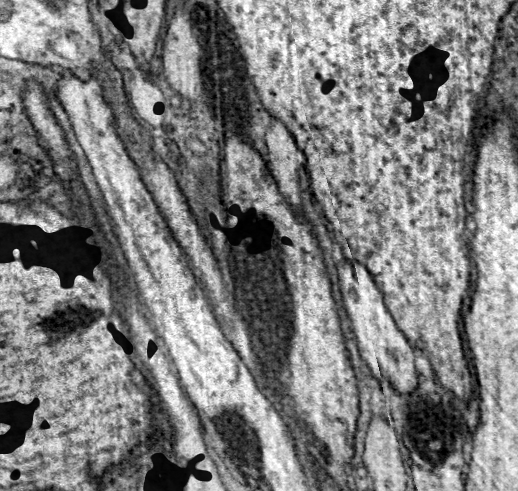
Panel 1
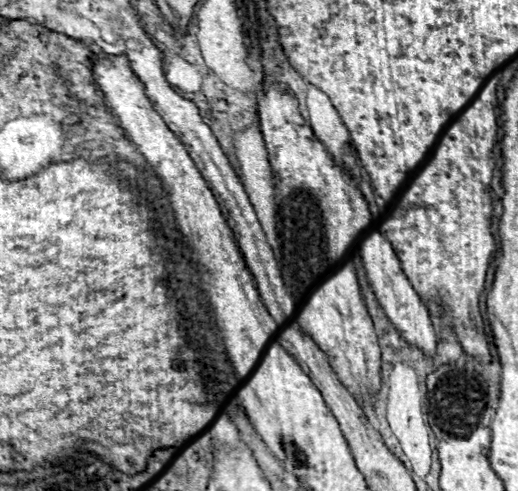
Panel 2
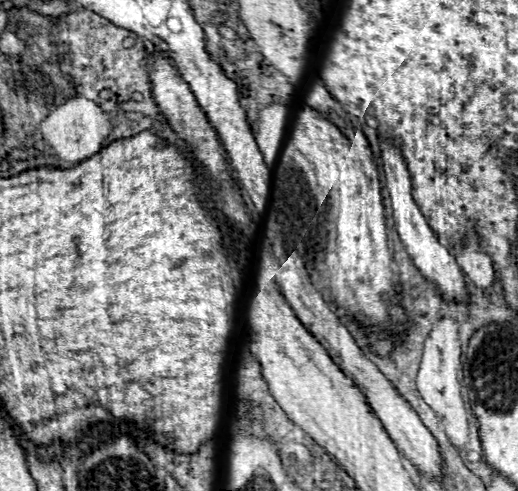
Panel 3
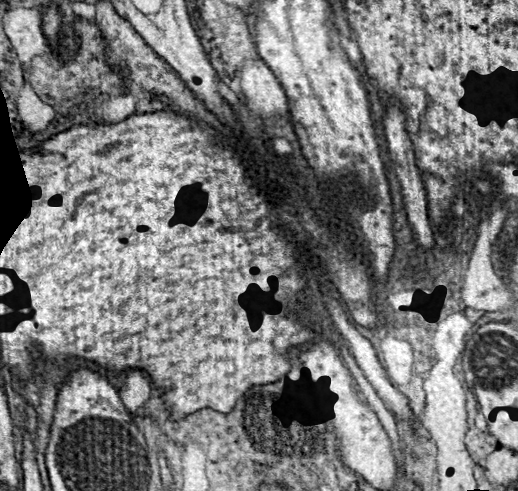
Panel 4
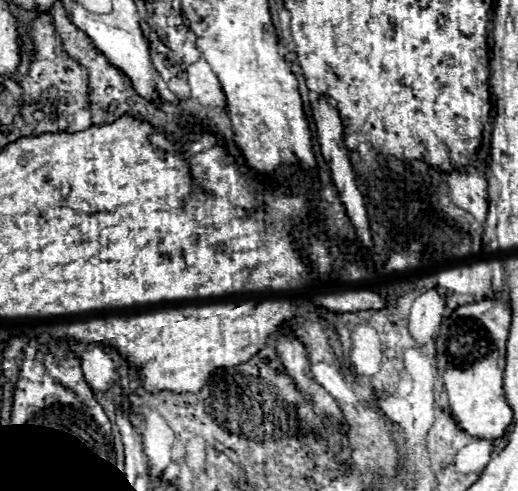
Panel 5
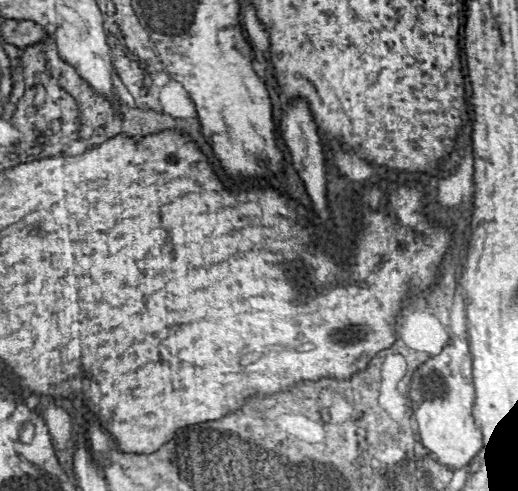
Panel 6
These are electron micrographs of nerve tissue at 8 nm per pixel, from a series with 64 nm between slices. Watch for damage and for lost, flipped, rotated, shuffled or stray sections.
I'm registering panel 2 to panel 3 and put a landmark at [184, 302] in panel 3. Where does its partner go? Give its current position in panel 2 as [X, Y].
[137, 321]

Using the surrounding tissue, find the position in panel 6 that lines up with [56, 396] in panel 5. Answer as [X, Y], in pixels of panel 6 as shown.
[25, 467]

